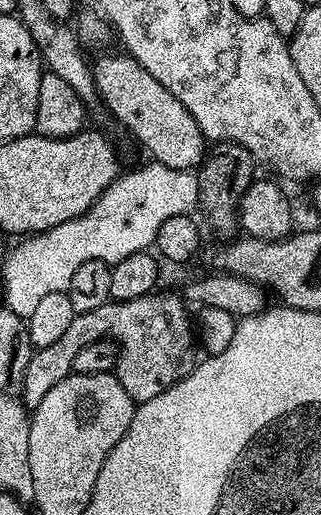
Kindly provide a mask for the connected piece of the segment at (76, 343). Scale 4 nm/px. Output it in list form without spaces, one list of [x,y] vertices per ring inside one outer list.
[[[147,296],[131,302],[111,300],[92,312],[75,314],[72,324],[68,324],[64,336],[60,336],[56,344],[48,344],[48,348],[31,353],[22,381],[21,401],[30,408],[38,406],[40,400],[44,400],[44,396],[60,384],[60,380],[72,373],[76,352],[80,352],[84,344],[103,340],[117,345],[116,377],[135,404],[152,400],[152,396],[160,396],[160,392],[187,378],[196,365],[196,334],[192,329],[192,318],[186,315],[187,303],[181,297],[158,297]]]

